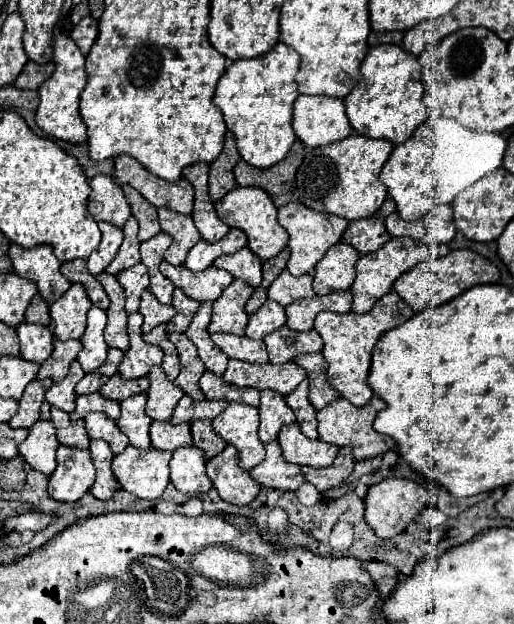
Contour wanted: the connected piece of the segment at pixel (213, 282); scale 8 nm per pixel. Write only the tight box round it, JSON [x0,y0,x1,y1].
[161,261,233,301]

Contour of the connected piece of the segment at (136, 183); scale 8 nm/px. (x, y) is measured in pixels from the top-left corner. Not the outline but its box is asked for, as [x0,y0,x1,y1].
[113,155,195,213]

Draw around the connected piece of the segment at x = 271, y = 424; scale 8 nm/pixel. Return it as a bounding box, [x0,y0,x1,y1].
[259,391,295,443]

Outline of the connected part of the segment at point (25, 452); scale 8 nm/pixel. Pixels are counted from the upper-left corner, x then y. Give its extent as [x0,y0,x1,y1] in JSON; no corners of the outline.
[19,421,57,475]

